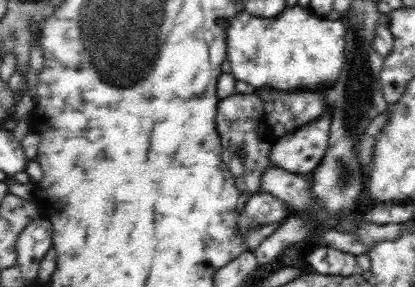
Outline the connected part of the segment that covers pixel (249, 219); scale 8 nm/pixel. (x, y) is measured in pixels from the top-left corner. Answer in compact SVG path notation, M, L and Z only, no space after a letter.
M265 192L251 194L238 212L235 234L244 241L252 231L283 222L290 212L287 203L274 195Z

